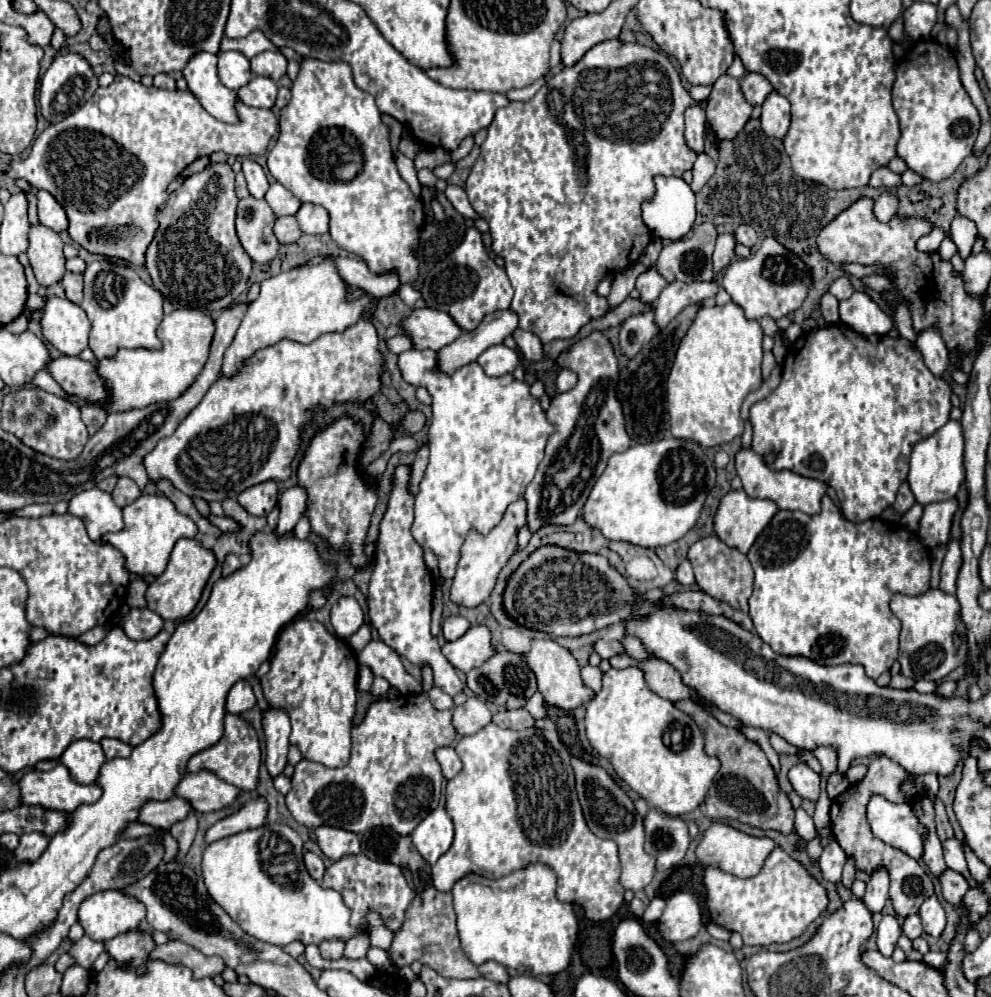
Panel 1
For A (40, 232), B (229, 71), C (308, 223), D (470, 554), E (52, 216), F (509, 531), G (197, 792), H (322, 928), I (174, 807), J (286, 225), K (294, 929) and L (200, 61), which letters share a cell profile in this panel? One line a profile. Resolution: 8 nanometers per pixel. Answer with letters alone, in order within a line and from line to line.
A
B
C
D F
E
G
H K
I
J
L

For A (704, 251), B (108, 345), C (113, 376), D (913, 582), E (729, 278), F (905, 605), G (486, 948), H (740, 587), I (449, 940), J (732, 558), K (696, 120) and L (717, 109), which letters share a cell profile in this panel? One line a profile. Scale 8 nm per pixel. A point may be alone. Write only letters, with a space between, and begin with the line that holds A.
A
B
C
D
E
F
G
H J
I
K
L

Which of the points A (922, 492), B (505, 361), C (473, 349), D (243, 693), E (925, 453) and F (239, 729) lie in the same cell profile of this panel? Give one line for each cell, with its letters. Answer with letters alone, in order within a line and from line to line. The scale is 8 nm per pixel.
A E
B
C
D
F

